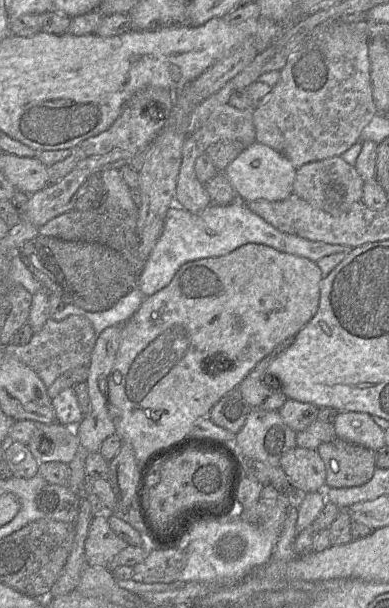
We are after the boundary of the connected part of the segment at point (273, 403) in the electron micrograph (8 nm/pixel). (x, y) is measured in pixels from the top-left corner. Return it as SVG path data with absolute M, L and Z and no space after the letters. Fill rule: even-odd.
M290 337L282 341L269 355L267 355L264 359L262 359L250 371L250 373L239 384L238 389L243 399L247 402L247 404L250 406L251 409L279 411L280 408L288 399L280 388L277 389L274 388L272 385L266 384L265 379L267 378L268 380L270 380L271 378L275 378L275 377L271 377L268 374L268 368L272 363L272 361L293 343L294 339L295 337Z

